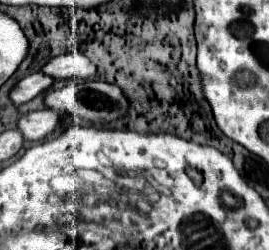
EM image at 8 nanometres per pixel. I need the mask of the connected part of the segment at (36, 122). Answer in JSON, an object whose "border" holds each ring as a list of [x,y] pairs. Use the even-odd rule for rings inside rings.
{"border":[[[51,109],[31,111],[27,115],[21,115],[21,119],[19,119],[19,131],[29,141],[45,139],[51,133],[55,133],[57,127],[59,127],[59,115]]]}

